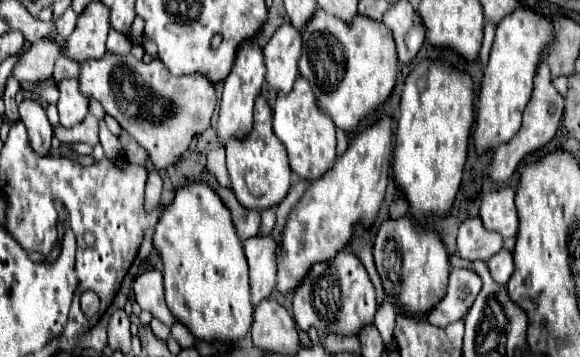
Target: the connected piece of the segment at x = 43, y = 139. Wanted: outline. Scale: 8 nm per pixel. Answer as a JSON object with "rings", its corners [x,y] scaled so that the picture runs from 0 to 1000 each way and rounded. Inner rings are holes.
{"rings":[[[45,277],[34,289],[34,339],[45,350],[48,395],[59,429],[79,440],[90,417],[90,356],[83,345],[79,311],[66,283]]]}

